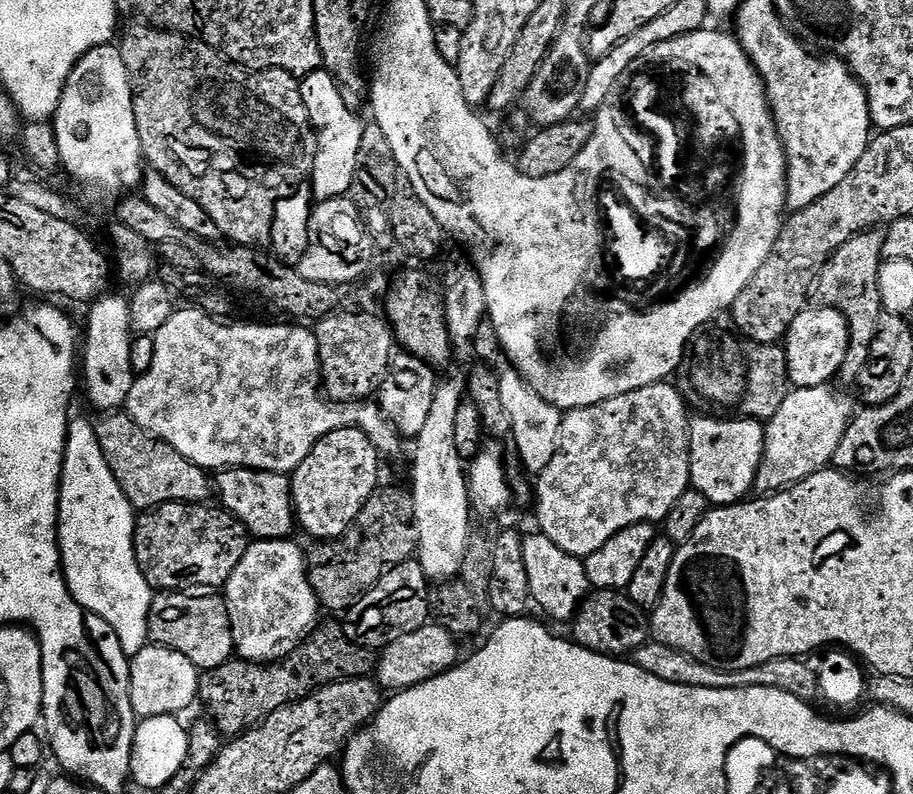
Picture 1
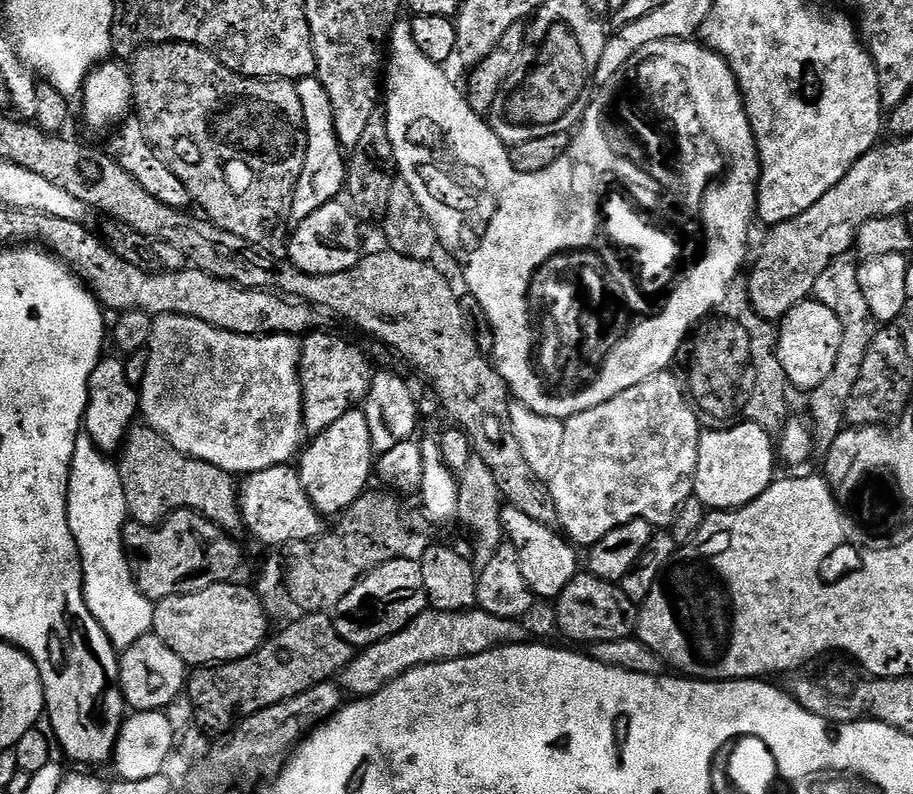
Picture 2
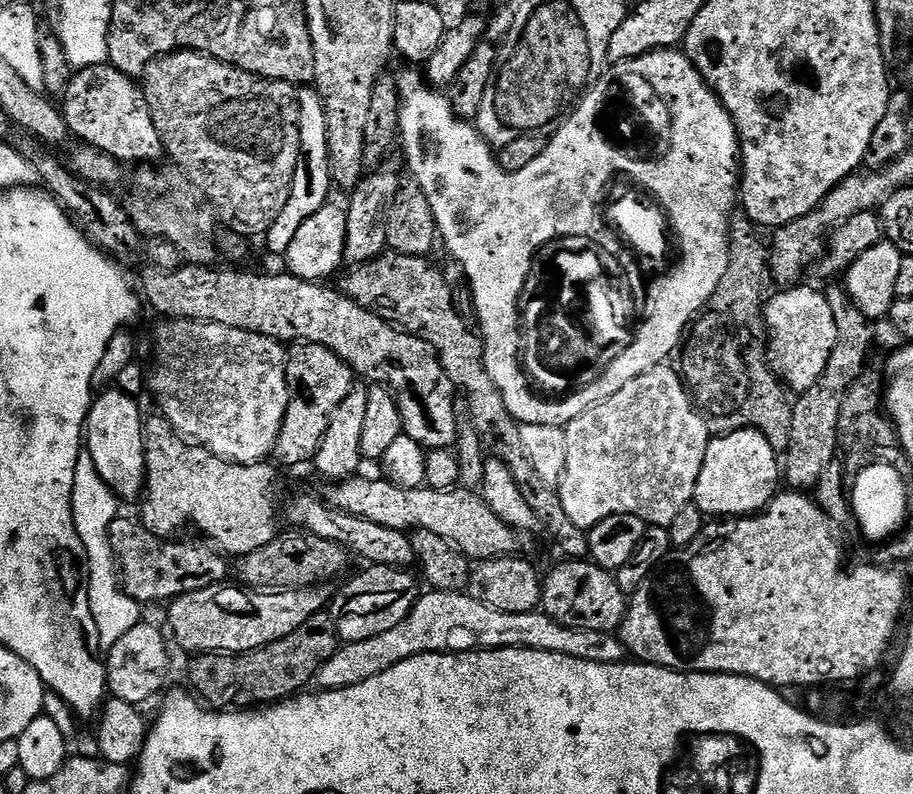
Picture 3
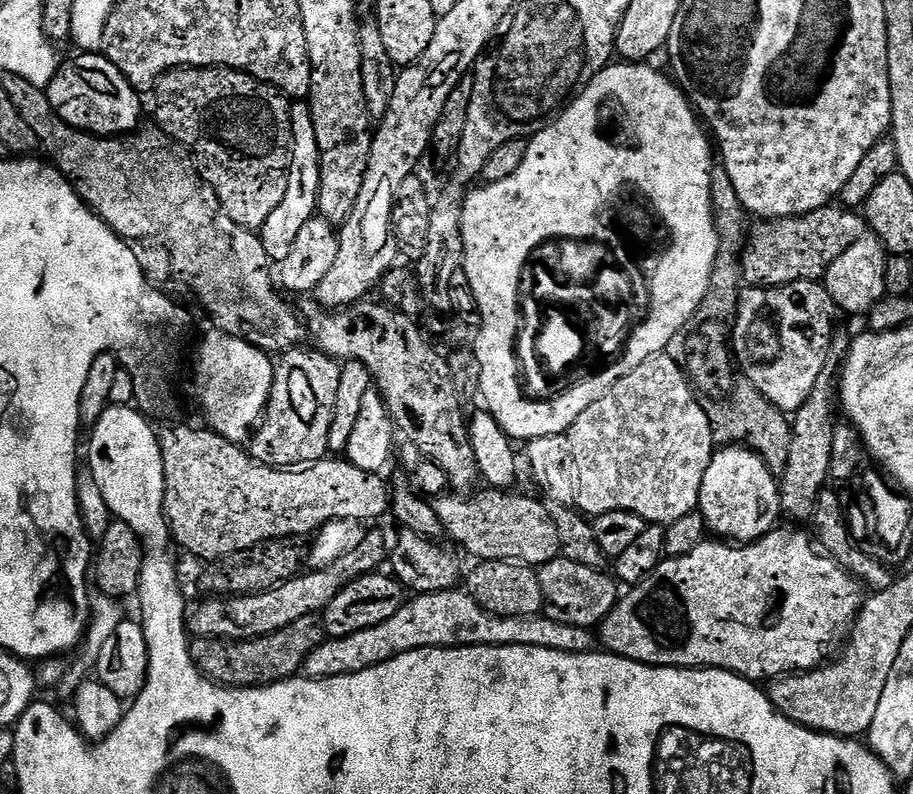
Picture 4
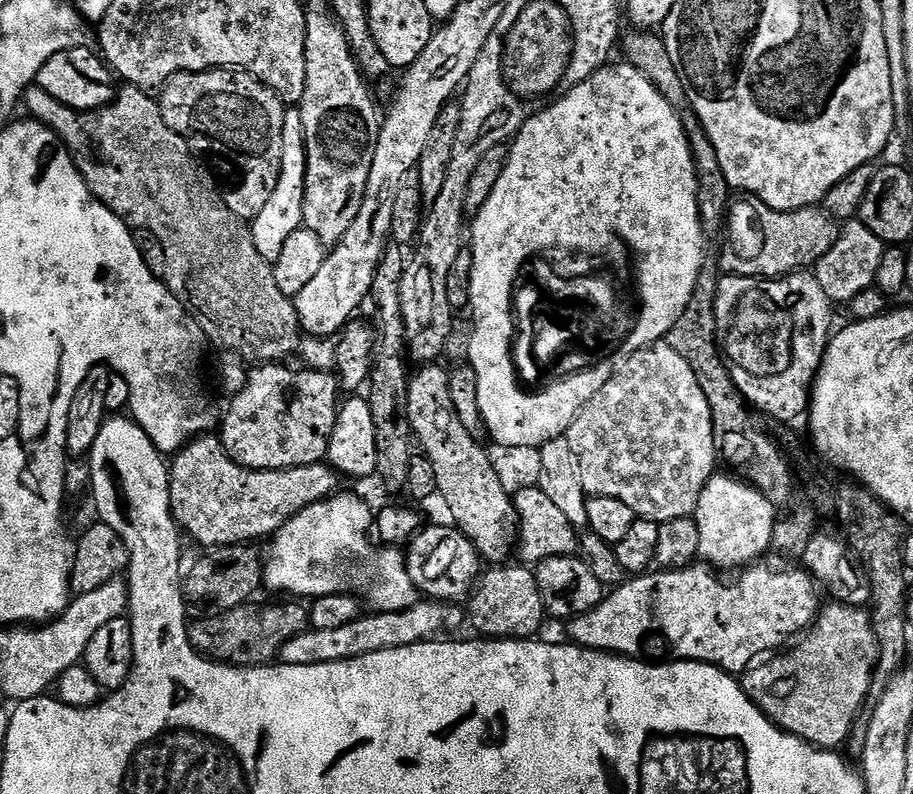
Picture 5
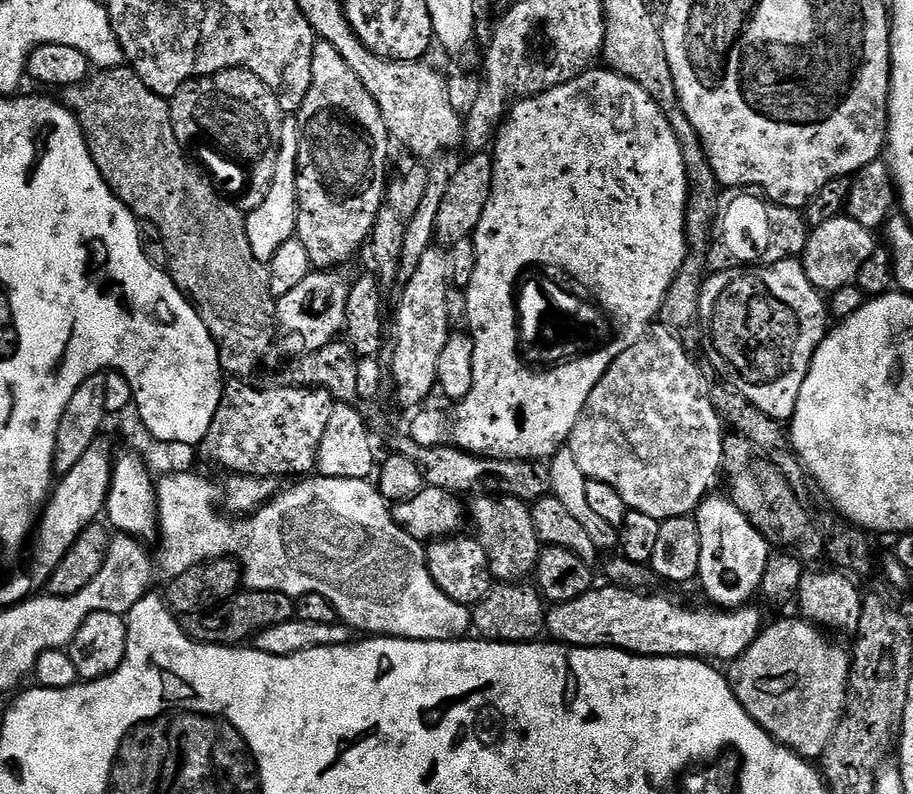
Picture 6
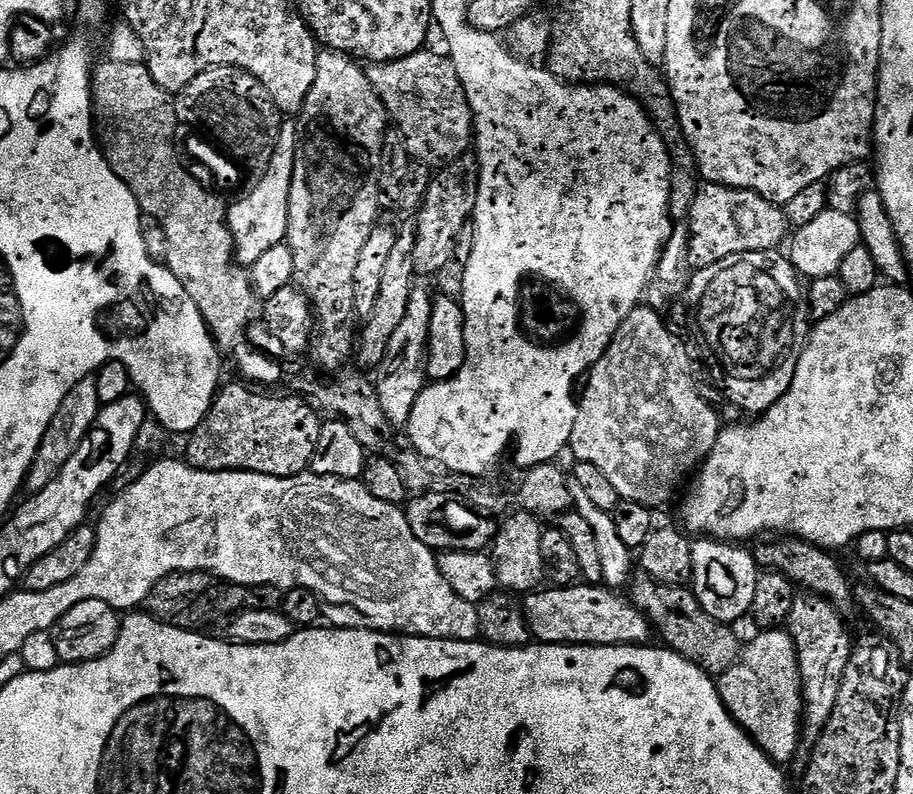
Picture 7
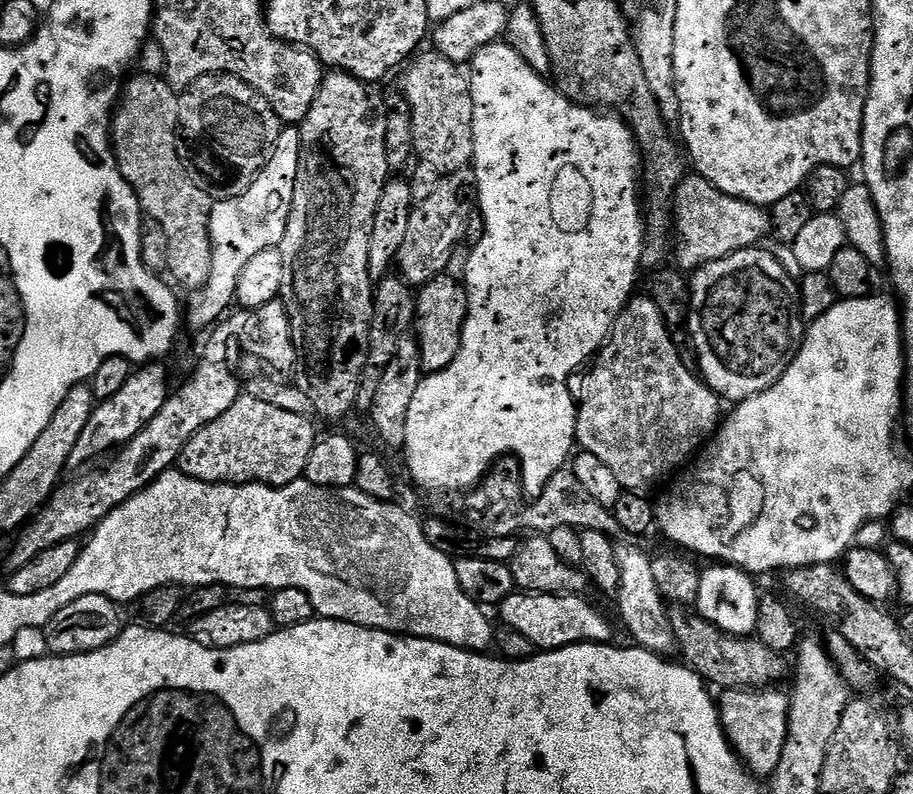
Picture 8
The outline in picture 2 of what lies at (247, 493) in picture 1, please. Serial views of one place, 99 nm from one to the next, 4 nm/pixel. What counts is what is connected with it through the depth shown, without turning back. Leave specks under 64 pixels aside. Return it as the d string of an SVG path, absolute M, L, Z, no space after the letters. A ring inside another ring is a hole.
M291 463L270 466L266 470L249 472L239 481L240 519L243 527L260 544L269 544L276 550L286 544L302 542L326 531L325 517L310 502L300 481L300 473Z

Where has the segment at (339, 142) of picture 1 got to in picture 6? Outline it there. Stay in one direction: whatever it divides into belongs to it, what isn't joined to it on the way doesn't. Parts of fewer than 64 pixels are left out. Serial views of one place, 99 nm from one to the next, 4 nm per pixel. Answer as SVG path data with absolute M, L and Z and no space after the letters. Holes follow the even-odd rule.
M292 118L285 119L274 182L262 206L251 209L246 216L246 238L250 238L250 250L254 250L254 258L265 262L272 260L274 254L278 254L278 246L282 246L282 242L293 239L296 234L296 199L298 198L296 163L299 141L300 129L297 121Z

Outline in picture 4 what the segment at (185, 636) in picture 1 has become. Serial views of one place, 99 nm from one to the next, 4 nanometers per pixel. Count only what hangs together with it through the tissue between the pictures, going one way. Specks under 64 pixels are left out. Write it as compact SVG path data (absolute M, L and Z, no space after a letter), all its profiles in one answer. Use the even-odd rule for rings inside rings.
M372 526L368 533L357 542L356 545L349 547L340 553L334 560L329 560L317 572L305 571L294 579L288 580L285 584L280 584L277 588L272 588L269 592L256 592L253 596L234 596L231 598L209 597L204 601L188 618L189 631L198 638L218 639L218 640L253 640L259 636L266 634L274 634L278 630L282 630L286 626L290 626L290 622L298 622L298 618L306 618L307 616L315 616L323 613L324 608L330 602L334 602L334 598L338 598L338 594L350 582L354 582L358 578L375 573L377 570L389 563L392 551L398 546L398 538L400 532L395 527L392 528L376 528L380 526Z

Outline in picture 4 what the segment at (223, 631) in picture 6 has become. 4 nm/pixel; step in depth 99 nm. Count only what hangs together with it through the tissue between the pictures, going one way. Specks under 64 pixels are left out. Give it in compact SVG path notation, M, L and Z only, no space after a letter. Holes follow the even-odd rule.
M319 615L298 618L274 634L259 636L253 640L218 640L196 638L191 641L192 661L200 669L201 676L215 680L230 688L254 688L261 684L277 684L279 680L291 680L303 669L310 650L318 650L326 639L323 619Z

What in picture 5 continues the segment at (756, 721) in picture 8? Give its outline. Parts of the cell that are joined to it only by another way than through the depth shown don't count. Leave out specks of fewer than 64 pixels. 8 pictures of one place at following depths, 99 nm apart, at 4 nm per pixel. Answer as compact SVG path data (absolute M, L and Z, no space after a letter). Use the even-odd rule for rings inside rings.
M839 602L829 605L829 608L827 605L820 610L811 628L791 645L790 650L781 651L747 669L743 673L742 683L744 692L752 699L754 706L762 709L776 727L797 736L799 740L805 740L815 748L836 750L841 747L839 744L849 743L857 727L856 719L868 700L868 691L876 676L880 647L872 629L871 615L864 608L853 608L851 604Z

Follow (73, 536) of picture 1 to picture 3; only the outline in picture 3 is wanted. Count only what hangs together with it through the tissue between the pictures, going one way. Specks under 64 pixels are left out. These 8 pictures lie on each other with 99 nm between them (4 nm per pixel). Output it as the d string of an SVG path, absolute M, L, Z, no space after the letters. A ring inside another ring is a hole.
M81 451L78 458L78 466L74 470L74 494L72 495L72 513L74 514L74 526L78 530L78 538L82 538L82 546L86 550L87 569L88 569L88 597L90 598L90 614L94 614L94 626L98 626L98 634L100 635L100 647L107 650L114 646L114 642L125 635L130 634L130 630L134 630L136 624L141 623L142 605L137 600L130 598L120 583L116 559L112 556L112 548L108 545L108 531L110 526L118 519L116 512L116 504L118 505L118 497L113 492L111 486L102 478L102 474L98 474L98 470L94 466L94 462L90 458L88 451Z

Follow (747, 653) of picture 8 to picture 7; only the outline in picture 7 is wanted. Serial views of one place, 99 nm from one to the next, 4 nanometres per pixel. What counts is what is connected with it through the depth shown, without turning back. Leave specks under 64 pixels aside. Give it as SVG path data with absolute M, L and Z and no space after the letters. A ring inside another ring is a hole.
M637 575L630 585L630 599L636 609L647 616L651 627L661 636L663 643L672 651L686 658L694 666L713 678L719 678L723 672L730 670L740 659L742 640L731 631L729 625L710 618L698 602L695 592L688 586L666 586L657 584L650 577Z

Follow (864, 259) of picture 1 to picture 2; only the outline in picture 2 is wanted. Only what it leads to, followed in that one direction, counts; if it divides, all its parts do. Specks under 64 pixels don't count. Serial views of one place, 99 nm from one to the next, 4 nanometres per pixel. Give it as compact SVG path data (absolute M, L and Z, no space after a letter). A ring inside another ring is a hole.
M841 258L830 262L822 274L818 274L818 282L814 286L812 296L826 310L834 310L838 314L838 322L842 322L842 346L838 346L838 358L834 362L834 370L817 388L811 389L808 396L808 412L816 419L814 423L814 452L823 458L834 446L834 438L846 427L844 415L846 402L850 402L850 390L858 383L858 374L862 374L862 362L866 362L866 350L870 350L870 342L874 342L878 331L876 320L866 302L866 294L862 294L860 281L860 264L857 261Z

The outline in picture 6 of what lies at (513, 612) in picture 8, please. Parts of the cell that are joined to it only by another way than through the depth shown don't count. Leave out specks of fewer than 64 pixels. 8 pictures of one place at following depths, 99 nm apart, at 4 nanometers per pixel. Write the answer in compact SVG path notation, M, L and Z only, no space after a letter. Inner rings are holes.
M593 587L582 598L574 598L574 602L551 605L546 612L547 635L573 648L617 648L631 656L690 656L709 662L738 659L760 635L760 612L753 606L735 610L691 608L688 604L675 604L668 596L603 587Z

